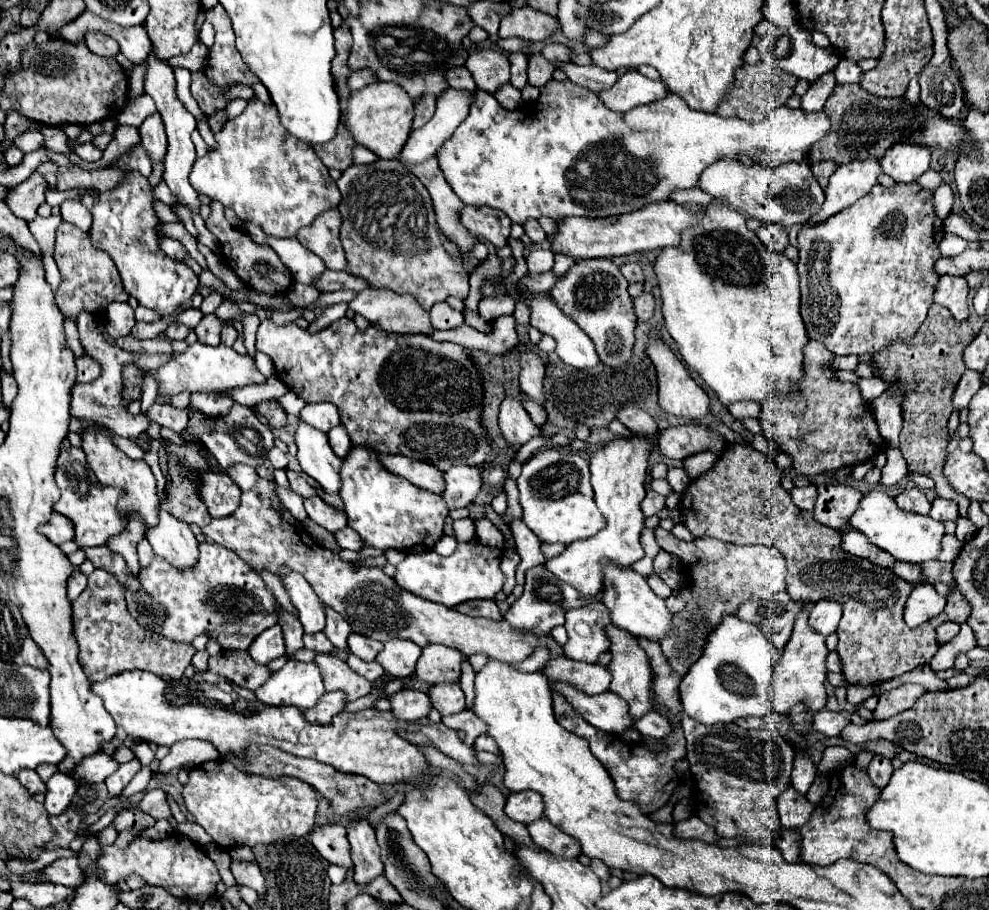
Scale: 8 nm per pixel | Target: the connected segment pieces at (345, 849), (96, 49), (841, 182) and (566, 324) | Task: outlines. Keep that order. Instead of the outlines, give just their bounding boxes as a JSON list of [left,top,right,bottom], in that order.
[[309,824,353,870],[85,32,119,56],[811,160,883,224],[521,294,601,370]]

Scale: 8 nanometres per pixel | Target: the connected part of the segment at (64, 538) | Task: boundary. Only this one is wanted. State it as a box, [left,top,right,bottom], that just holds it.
[39,514,75,546]

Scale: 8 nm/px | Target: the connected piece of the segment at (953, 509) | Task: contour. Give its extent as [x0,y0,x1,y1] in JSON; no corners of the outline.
[929,498,959,522]

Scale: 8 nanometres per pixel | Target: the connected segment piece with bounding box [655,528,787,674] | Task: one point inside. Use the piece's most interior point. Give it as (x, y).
(737, 573)

